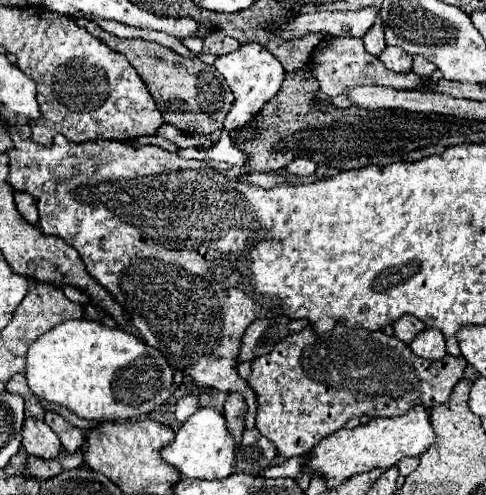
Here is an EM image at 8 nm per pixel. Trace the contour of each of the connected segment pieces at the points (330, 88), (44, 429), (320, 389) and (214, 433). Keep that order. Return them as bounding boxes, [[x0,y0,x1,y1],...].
[[312,37,424,97],[22,419,64,459],[248,325,466,457],[162,407,234,479]]

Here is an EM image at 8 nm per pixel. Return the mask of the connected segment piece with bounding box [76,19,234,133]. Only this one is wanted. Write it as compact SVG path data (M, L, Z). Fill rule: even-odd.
M76 19L76 25L84 27L90 35L100 39L110 49L122 53L132 63L132 67L150 89L166 123L182 129L184 133L212 133L216 129L222 129L222 121L234 103L234 95L212 65L206 65L200 59L186 59L172 49L166 49L152 41L120 39L102 31L96 23L86 19Z

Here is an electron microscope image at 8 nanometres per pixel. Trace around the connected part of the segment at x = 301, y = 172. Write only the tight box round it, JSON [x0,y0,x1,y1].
[288,157,316,177]

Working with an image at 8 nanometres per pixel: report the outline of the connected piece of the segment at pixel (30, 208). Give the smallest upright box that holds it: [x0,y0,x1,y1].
[14,191,38,227]

